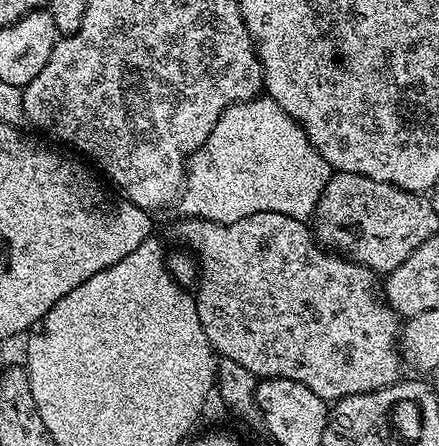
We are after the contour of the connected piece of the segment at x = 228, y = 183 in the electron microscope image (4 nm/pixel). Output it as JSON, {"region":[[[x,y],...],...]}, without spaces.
{"region":[[[264,94],[224,109],[214,130],[210,130],[210,138],[206,138],[206,142],[189,156],[182,189],[183,211],[215,224],[238,222],[238,218],[250,218],[250,214],[263,212],[286,214],[295,220],[307,221],[315,213],[318,198],[322,198],[322,190],[332,174],[333,169],[328,167],[322,154],[314,150],[302,126],[298,126],[278,102]]]}

